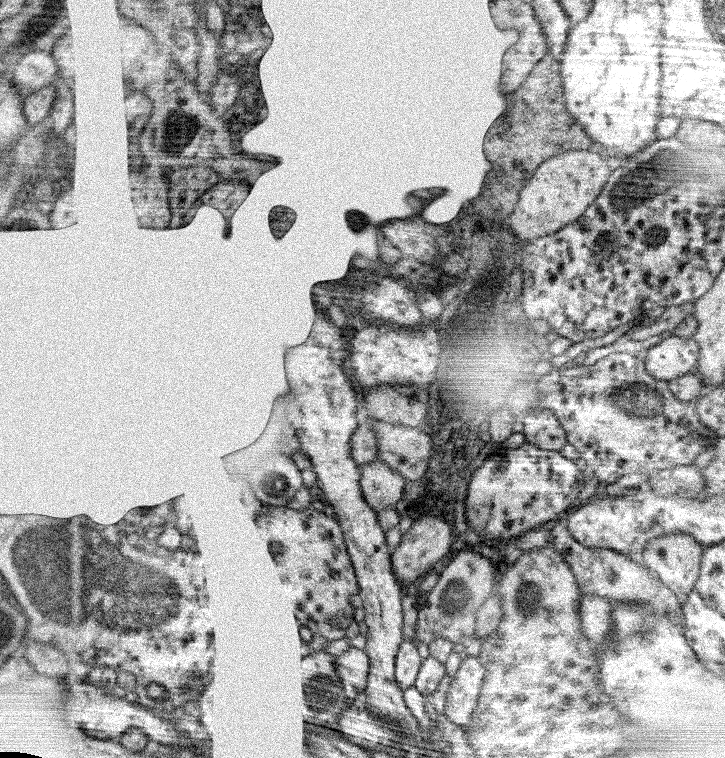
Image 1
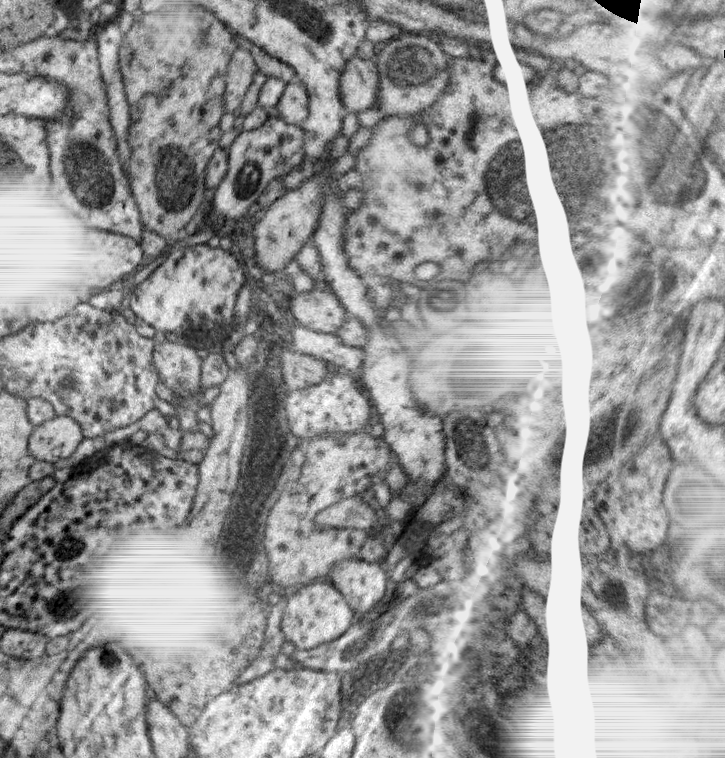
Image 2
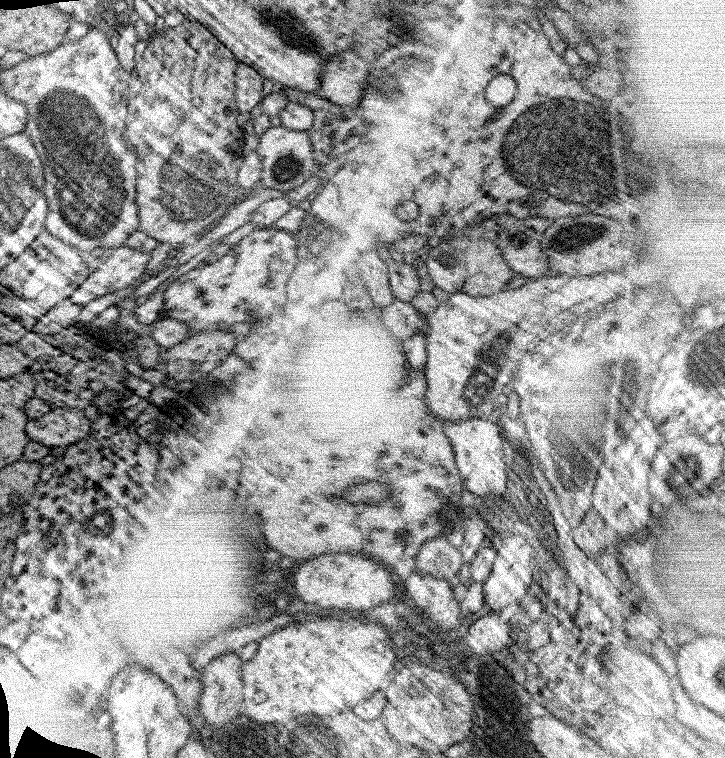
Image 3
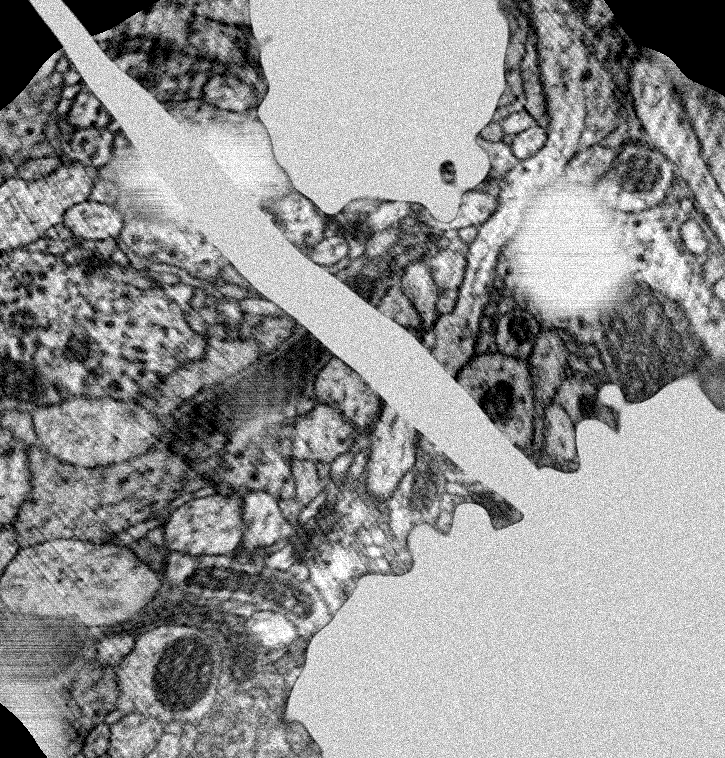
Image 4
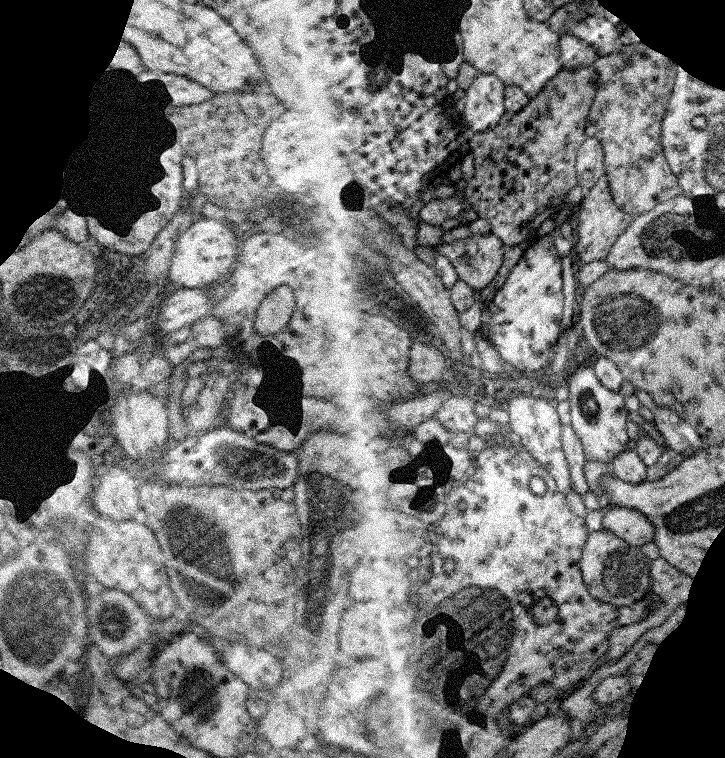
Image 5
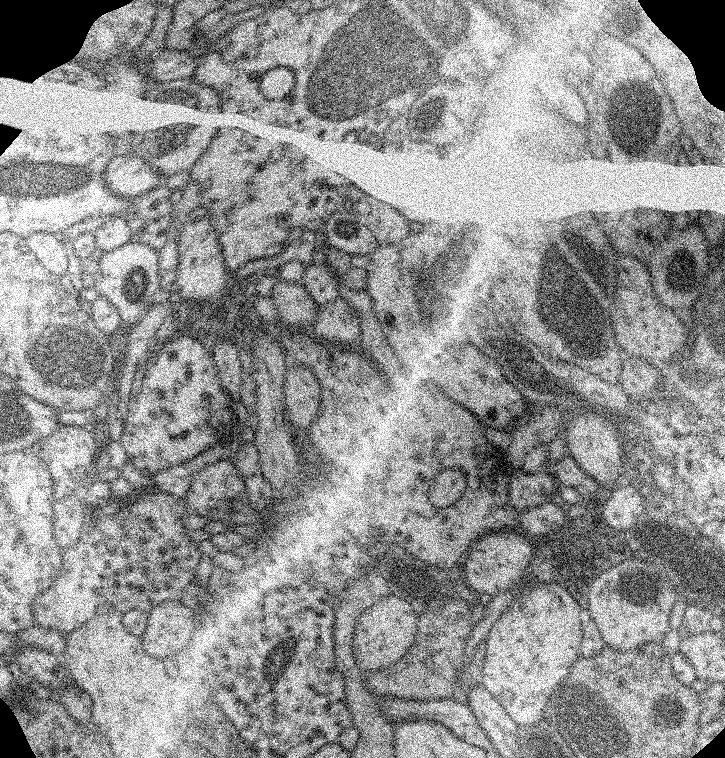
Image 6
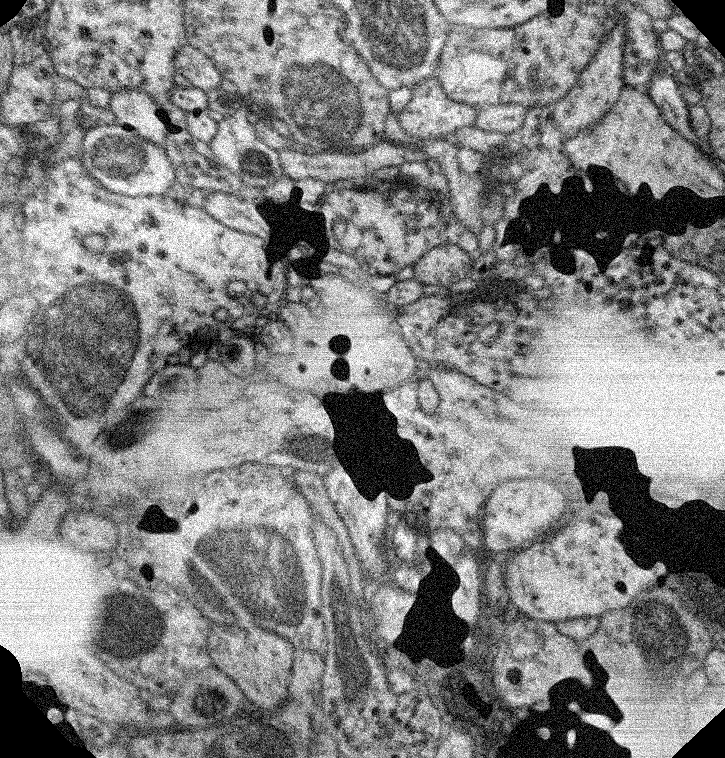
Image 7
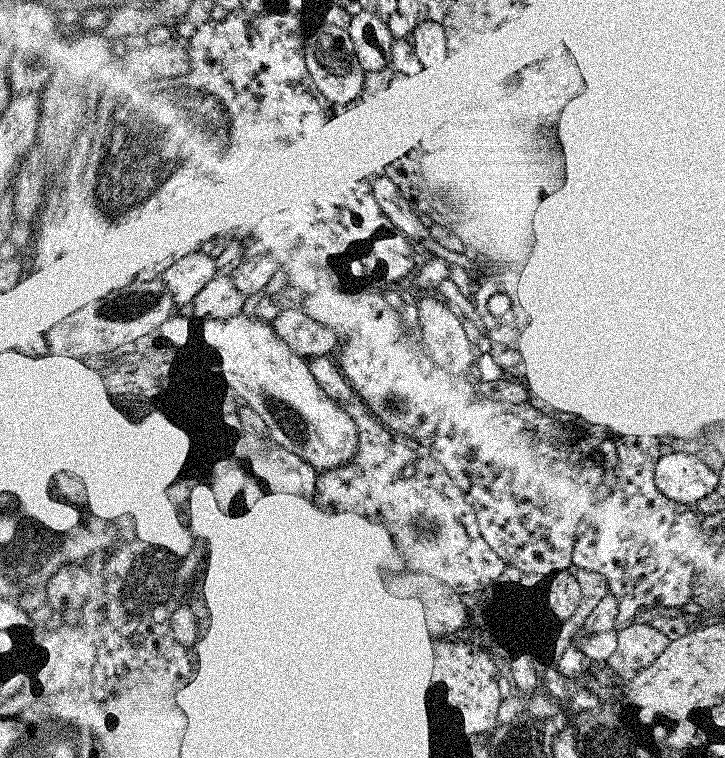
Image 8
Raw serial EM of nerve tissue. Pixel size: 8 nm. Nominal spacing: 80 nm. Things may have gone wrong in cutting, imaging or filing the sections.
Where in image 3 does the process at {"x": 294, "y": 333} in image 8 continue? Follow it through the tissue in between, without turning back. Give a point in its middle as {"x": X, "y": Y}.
{"x": 400, "y": 320}

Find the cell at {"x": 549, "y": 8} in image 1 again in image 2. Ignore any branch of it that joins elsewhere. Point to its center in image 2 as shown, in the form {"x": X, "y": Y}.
{"x": 168, "y": 735}

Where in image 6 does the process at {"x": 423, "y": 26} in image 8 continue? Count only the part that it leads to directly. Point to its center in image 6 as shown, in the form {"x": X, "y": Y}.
{"x": 48, "y": 249}

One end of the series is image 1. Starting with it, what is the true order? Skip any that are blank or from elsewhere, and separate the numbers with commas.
1, 4, 2, 5, 6, 3, 7, 8

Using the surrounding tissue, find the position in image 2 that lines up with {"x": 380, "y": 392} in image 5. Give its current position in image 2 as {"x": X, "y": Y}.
{"x": 354, "y": 385}

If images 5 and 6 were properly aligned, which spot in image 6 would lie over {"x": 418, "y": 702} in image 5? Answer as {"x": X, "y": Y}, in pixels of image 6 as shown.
{"x": 411, "y": 14}

